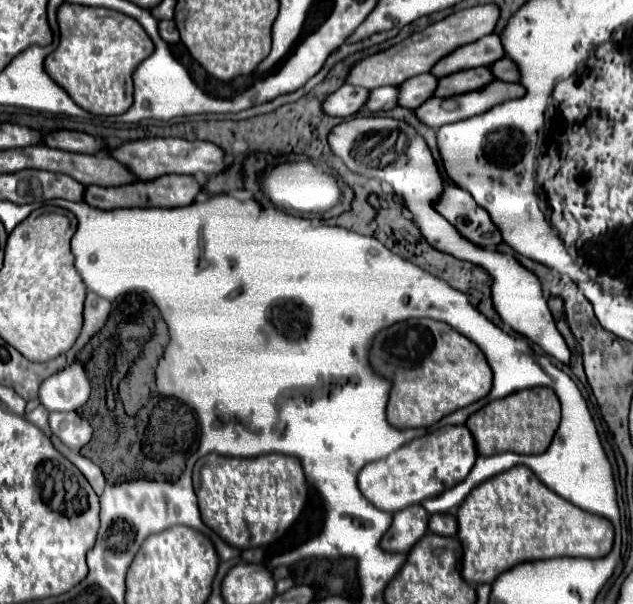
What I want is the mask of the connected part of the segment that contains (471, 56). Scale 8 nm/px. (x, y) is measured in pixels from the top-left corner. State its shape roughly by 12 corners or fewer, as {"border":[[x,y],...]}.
{"border":[[500,36],[460,46],[432,68],[438,78],[504,58]]}

